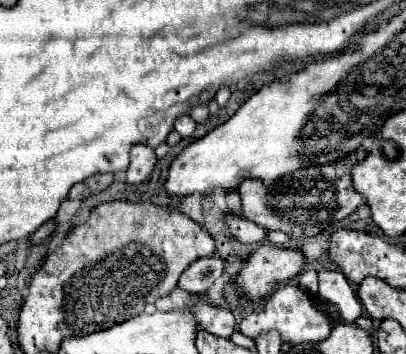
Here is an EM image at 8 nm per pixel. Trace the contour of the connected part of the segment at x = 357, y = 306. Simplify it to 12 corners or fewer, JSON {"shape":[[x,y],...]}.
{"shape":[[319,272],[321,298],[343,322],[361,316],[361,302],[341,272]]}

